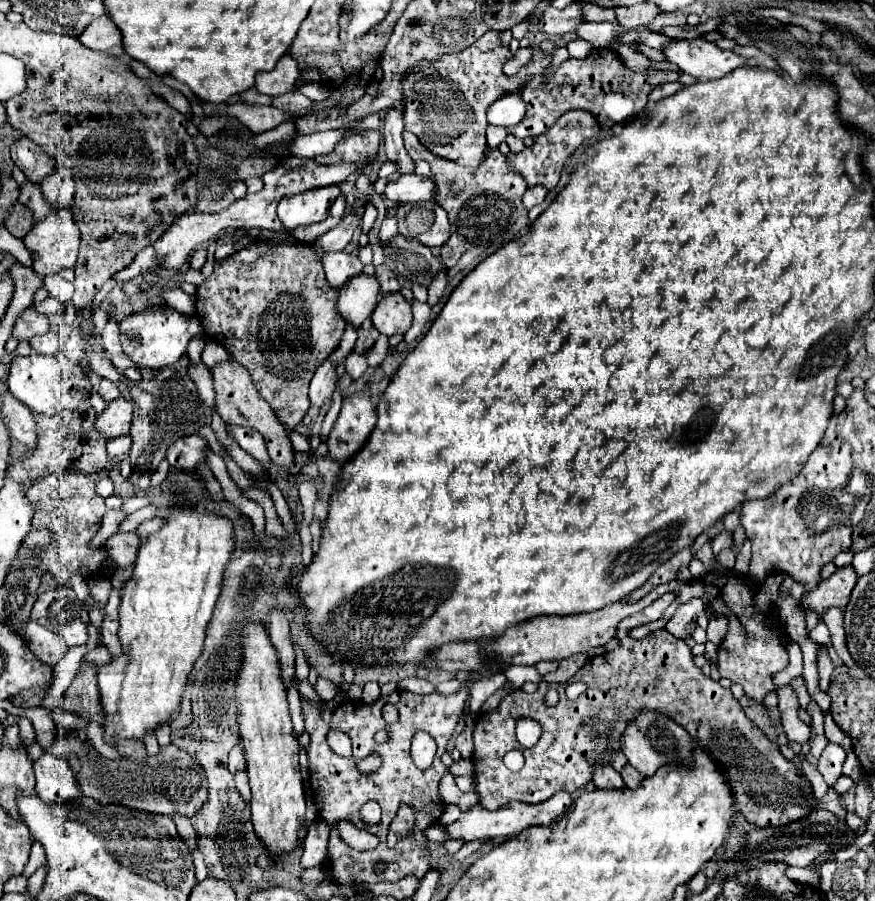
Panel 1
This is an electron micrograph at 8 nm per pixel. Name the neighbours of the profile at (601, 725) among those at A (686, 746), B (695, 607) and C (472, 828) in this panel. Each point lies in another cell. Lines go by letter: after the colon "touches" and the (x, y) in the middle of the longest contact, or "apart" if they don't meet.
A: touches (660, 713)
B: touches (672, 634)
C: touches (524, 801)

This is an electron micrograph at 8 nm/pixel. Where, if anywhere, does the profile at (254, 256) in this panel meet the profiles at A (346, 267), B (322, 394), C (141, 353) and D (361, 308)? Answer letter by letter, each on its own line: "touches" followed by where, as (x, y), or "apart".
A: touches (326, 278)
B: touches (311, 379)
C: touches (200, 323)
D: touches (337, 311)

